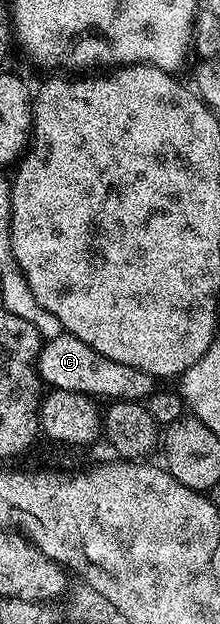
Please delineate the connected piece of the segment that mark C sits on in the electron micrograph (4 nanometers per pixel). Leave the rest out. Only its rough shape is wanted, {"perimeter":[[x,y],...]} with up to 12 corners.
{"perimeter":[[66,332],[40,345],[40,383],[146,403],[157,380]]}

